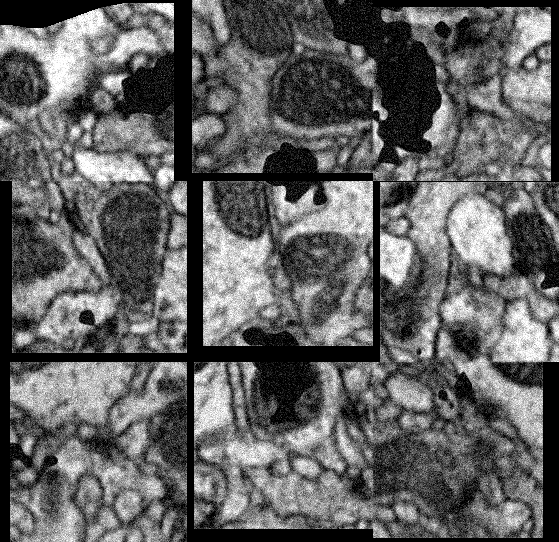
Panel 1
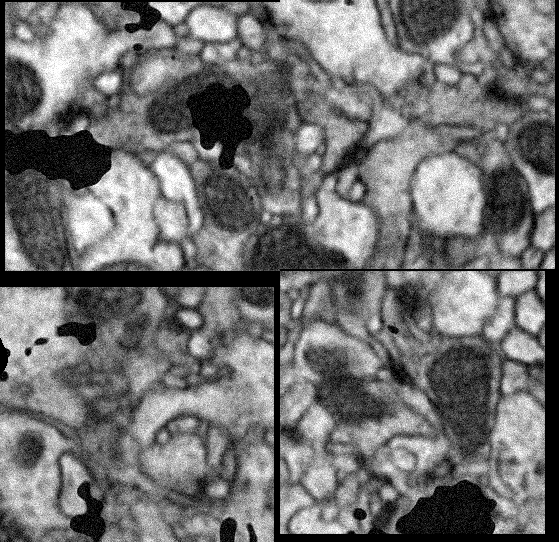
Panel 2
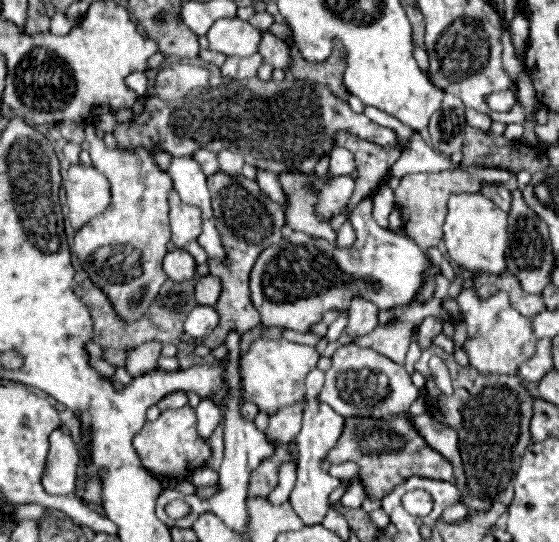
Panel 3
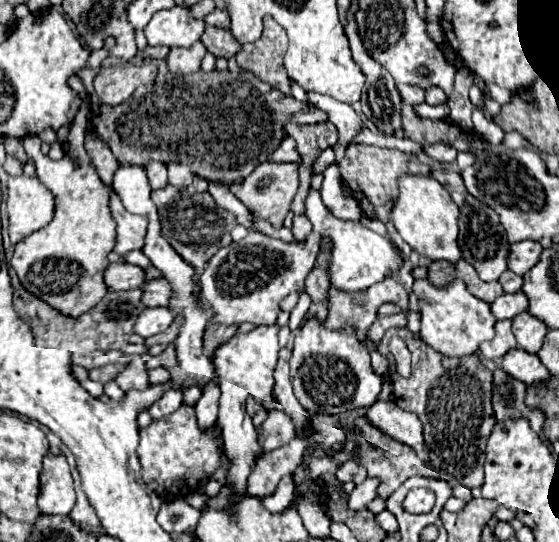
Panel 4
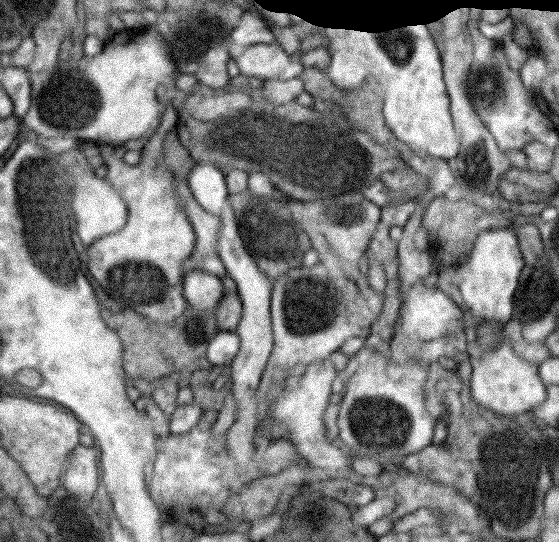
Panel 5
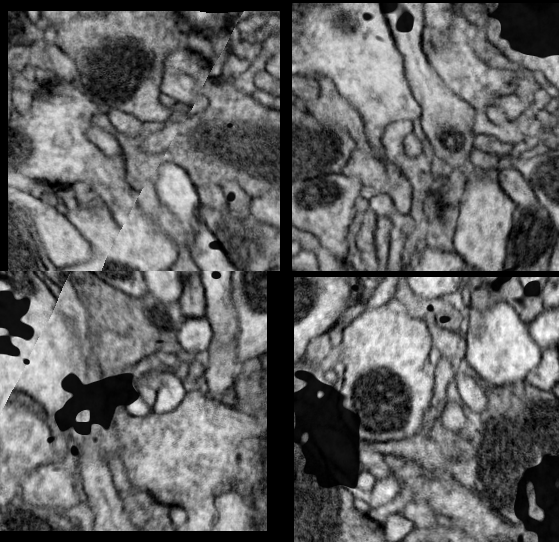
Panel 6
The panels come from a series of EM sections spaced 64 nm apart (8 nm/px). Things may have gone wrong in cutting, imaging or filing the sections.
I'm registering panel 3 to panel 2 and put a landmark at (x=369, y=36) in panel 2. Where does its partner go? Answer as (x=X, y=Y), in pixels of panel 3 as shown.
(x=400, y=66)

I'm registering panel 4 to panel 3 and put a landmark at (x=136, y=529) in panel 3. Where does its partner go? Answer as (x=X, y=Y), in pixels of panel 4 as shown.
(x=139, y=541)

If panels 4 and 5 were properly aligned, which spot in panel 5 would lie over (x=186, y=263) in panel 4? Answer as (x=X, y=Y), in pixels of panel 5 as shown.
(x=259, y=279)

